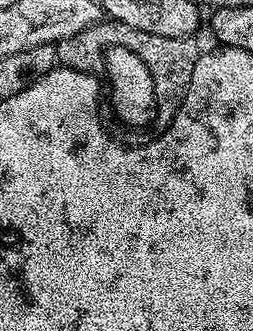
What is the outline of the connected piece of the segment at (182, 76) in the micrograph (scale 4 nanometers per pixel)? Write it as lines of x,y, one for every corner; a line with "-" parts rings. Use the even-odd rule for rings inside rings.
103,19
97,25
89,25
84,31
72,35
68,39
57,42
58,65
68,69
86,69
94,60
101,58
110,48
130,48
132,52
149,66
155,83
155,99
157,109
153,128
161,131
170,126
176,115
184,95
188,91
188,83
192,79
192,71
200,56
200,48
193,36
184,38
164,38
161,35
148,34
147,31
136,30
135,27
122,25
118,21

